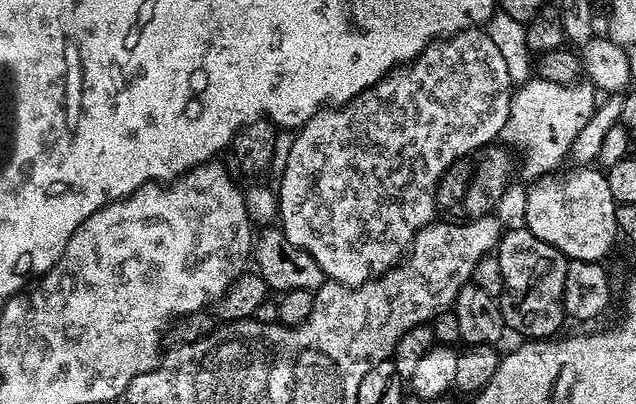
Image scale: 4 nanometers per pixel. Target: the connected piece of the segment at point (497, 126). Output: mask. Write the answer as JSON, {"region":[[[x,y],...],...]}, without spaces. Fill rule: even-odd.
{"region":[[[471,29],[444,39],[435,39],[427,47],[422,48],[420,54],[416,55],[412,62],[395,67],[364,93],[353,96],[350,102],[342,104],[341,107],[327,107],[318,111],[303,127],[297,128],[292,138],[292,149],[288,153],[288,161],[284,165],[284,173],[276,183],[278,219],[282,234],[288,242],[307,251],[315,259],[327,280],[357,289],[369,283],[370,280],[378,278],[379,275],[385,275],[391,267],[403,262],[404,256],[409,252],[419,231],[435,222],[434,210],[438,207],[437,187],[442,174],[457,159],[470,154],[473,156],[481,152],[482,148],[491,146],[501,136],[511,109],[512,84],[508,75],[507,62],[504,61],[503,55],[496,49],[495,42],[485,30]]]}

